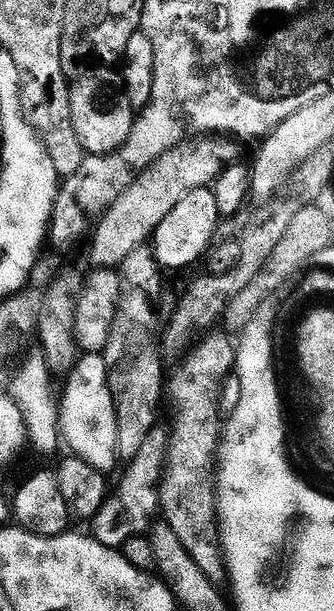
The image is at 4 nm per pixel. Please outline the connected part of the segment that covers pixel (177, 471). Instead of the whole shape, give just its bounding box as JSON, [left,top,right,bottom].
[159,329,237,585]

